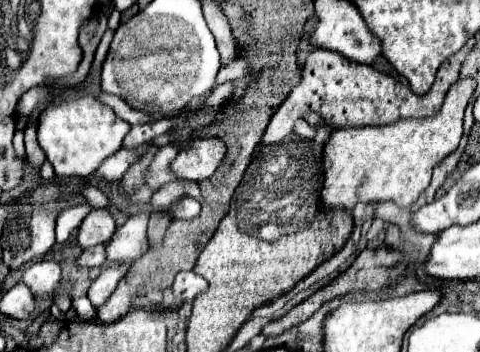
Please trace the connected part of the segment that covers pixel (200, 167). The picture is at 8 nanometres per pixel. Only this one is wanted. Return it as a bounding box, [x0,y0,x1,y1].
[170,137,226,179]

